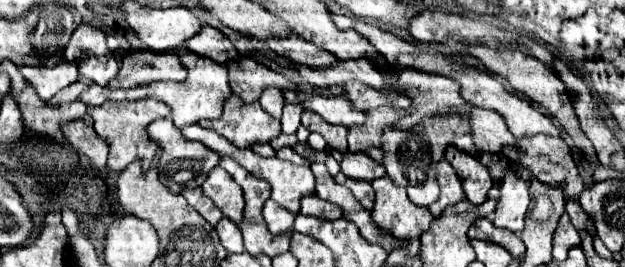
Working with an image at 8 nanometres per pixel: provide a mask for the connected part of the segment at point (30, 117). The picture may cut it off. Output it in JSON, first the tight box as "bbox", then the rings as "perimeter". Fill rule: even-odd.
{"bbox":[16,85,86,141],"perimeter":[[[30,85],[16,97],[16,101],[22,111],[26,127],[40,135],[50,135],[54,141],[64,139],[60,131],[60,125],[64,121],[80,119],[82,115],[86,115],[86,105],[82,101],[48,105],[36,95],[36,91]]]}

